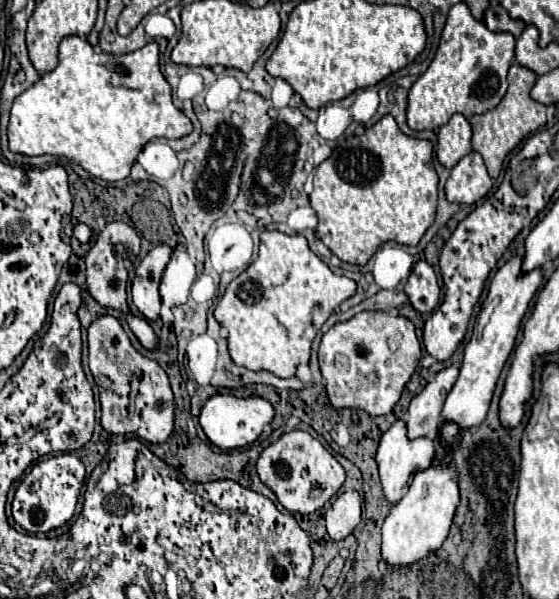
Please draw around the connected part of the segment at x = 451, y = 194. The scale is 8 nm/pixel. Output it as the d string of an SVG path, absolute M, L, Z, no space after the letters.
M471 152L459 160L459 164L451 170L451 176L445 184L445 194L449 202L455 204L475 204L485 198L485 194L493 188L493 180L489 178L485 164L477 152Z

